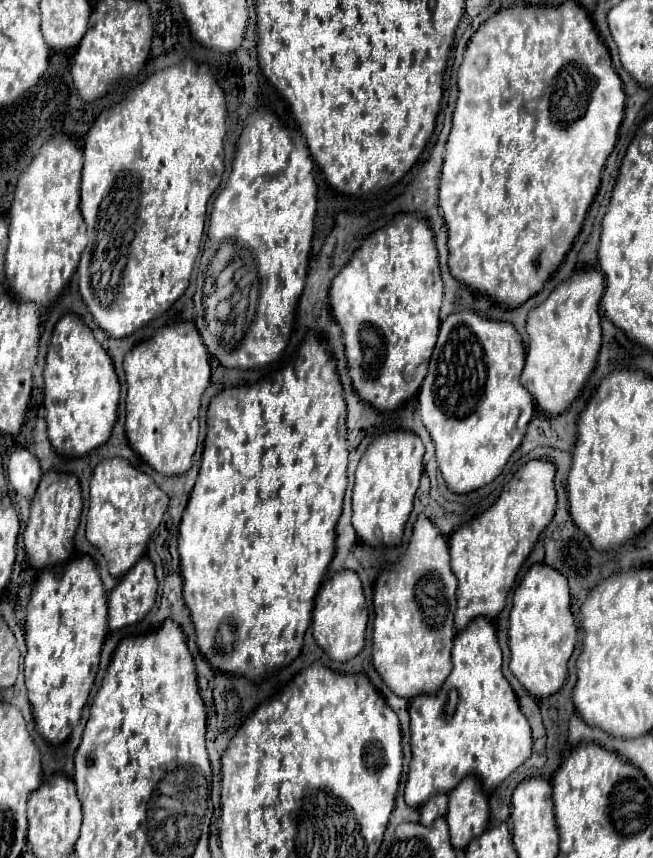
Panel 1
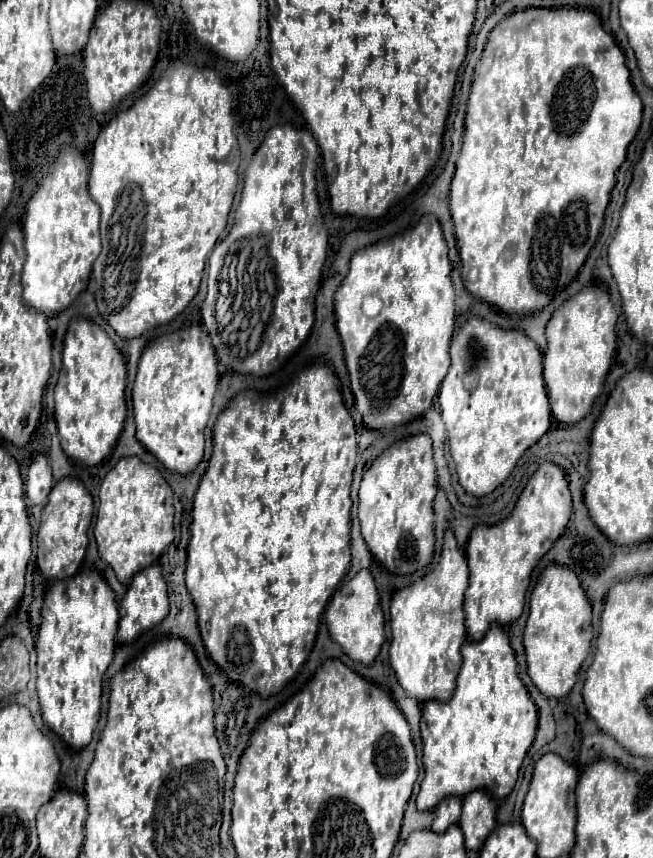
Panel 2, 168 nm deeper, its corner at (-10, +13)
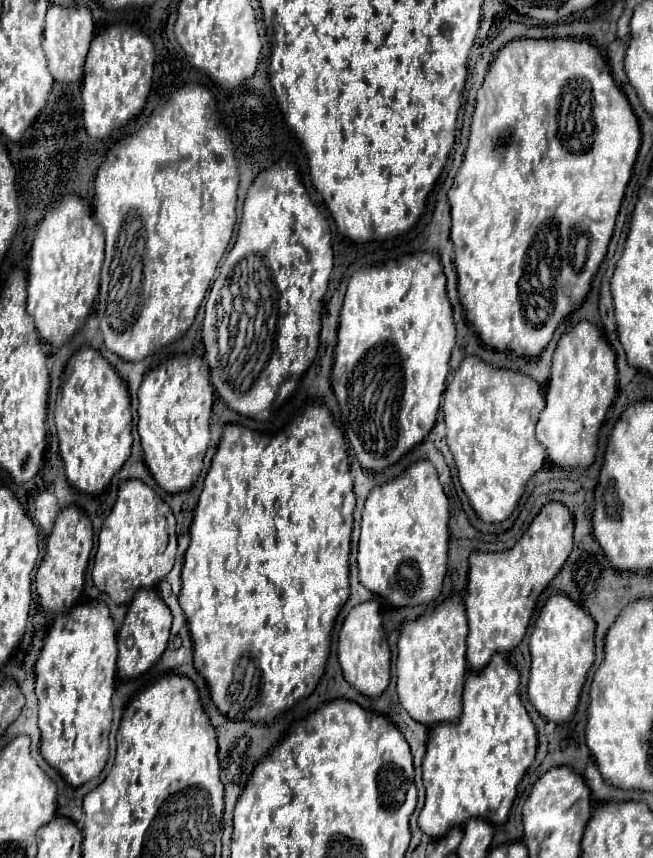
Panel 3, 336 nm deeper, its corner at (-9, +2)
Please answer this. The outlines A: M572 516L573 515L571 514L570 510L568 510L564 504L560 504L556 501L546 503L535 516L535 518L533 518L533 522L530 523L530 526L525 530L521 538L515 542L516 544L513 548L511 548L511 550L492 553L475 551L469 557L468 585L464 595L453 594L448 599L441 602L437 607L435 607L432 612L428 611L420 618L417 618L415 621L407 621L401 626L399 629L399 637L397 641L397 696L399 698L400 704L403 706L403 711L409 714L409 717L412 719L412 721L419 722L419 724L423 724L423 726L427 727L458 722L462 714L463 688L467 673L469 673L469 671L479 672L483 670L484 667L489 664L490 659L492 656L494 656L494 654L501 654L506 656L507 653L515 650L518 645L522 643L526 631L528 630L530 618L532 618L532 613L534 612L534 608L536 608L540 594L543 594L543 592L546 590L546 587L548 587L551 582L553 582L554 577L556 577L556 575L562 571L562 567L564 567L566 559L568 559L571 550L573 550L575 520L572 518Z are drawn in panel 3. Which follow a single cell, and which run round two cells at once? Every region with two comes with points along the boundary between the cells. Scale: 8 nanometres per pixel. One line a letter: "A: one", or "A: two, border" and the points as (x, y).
A: two, border (464, 595), (462, 597), (462, 605), (468, 626), (465, 656), (469, 670)

